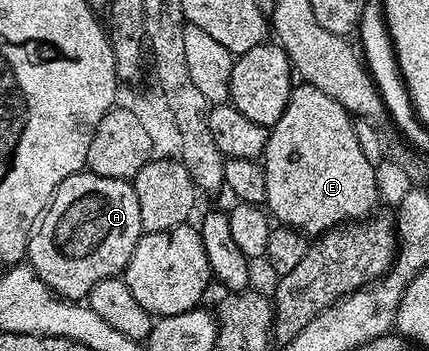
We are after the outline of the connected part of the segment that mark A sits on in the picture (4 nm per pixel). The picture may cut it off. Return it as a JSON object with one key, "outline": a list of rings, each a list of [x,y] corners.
{"outline":[[[82,170],[71,174],[71,178],[63,181],[55,190],[49,207],[45,209],[44,216],[29,238],[27,264],[49,287],[50,292],[70,302],[81,302],[88,297],[95,282],[124,273],[142,234],[139,198],[135,198],[132,183],[127,180],[103,178],[94,172]]]}

